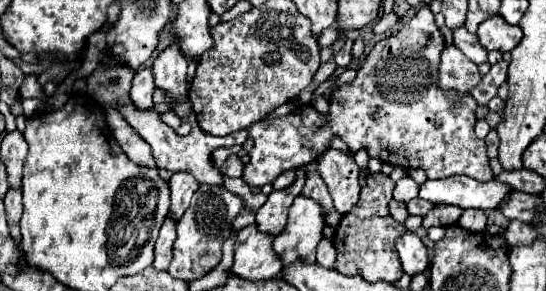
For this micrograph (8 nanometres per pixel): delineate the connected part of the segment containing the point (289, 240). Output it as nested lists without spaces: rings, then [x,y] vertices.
[[[297,195],[285,229],[273,241],[273,249],[281,255],[283,265],[293,263],[295,259],[313,263],[317,243],[323,239],[323,225],[321,203],[311,197]]]

